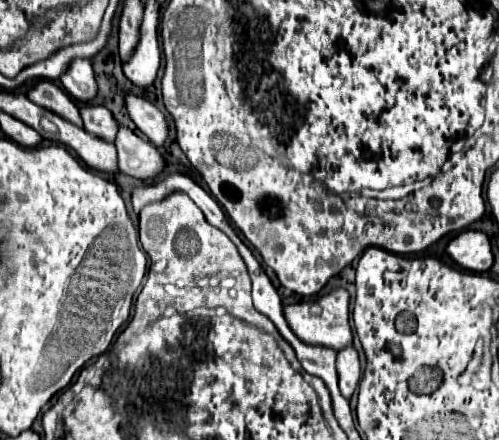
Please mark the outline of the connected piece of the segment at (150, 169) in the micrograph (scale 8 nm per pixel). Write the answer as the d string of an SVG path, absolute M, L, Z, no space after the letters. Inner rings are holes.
M122 124L118 126L118 136L114 144L118 148L118 168L128 176L148 180L154 178L164 166L158 150Z

